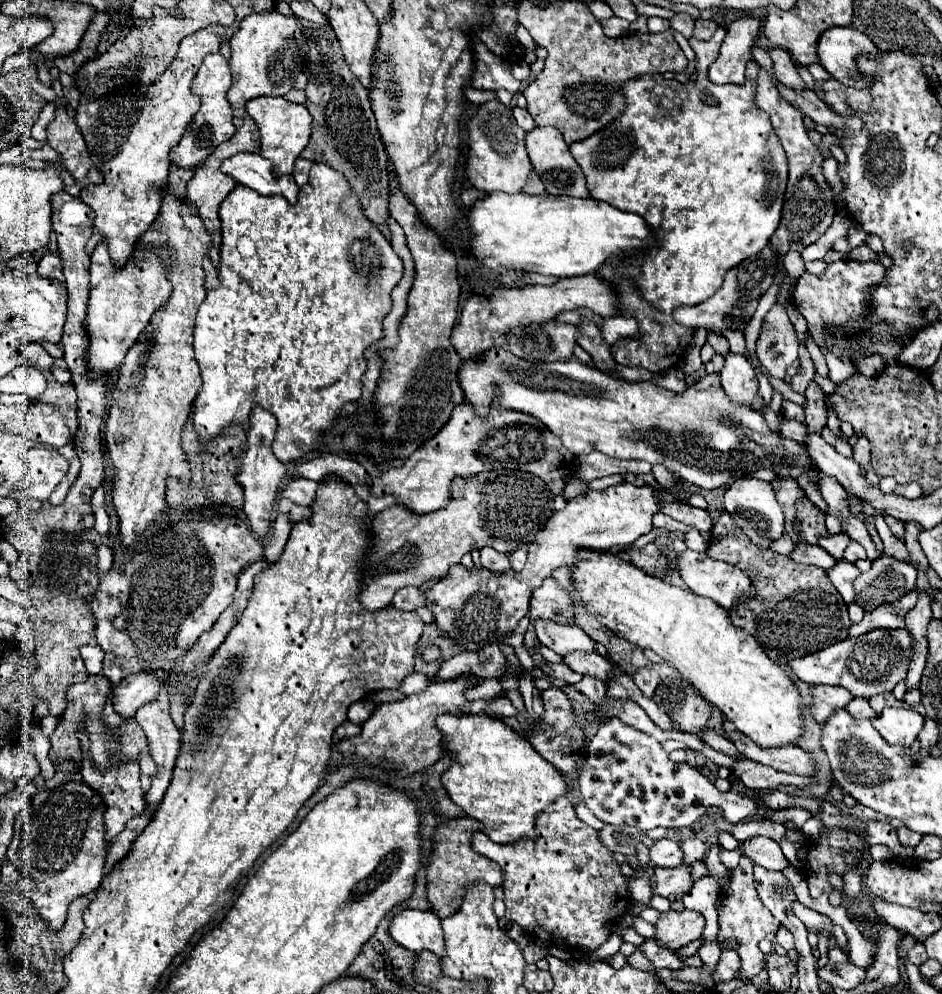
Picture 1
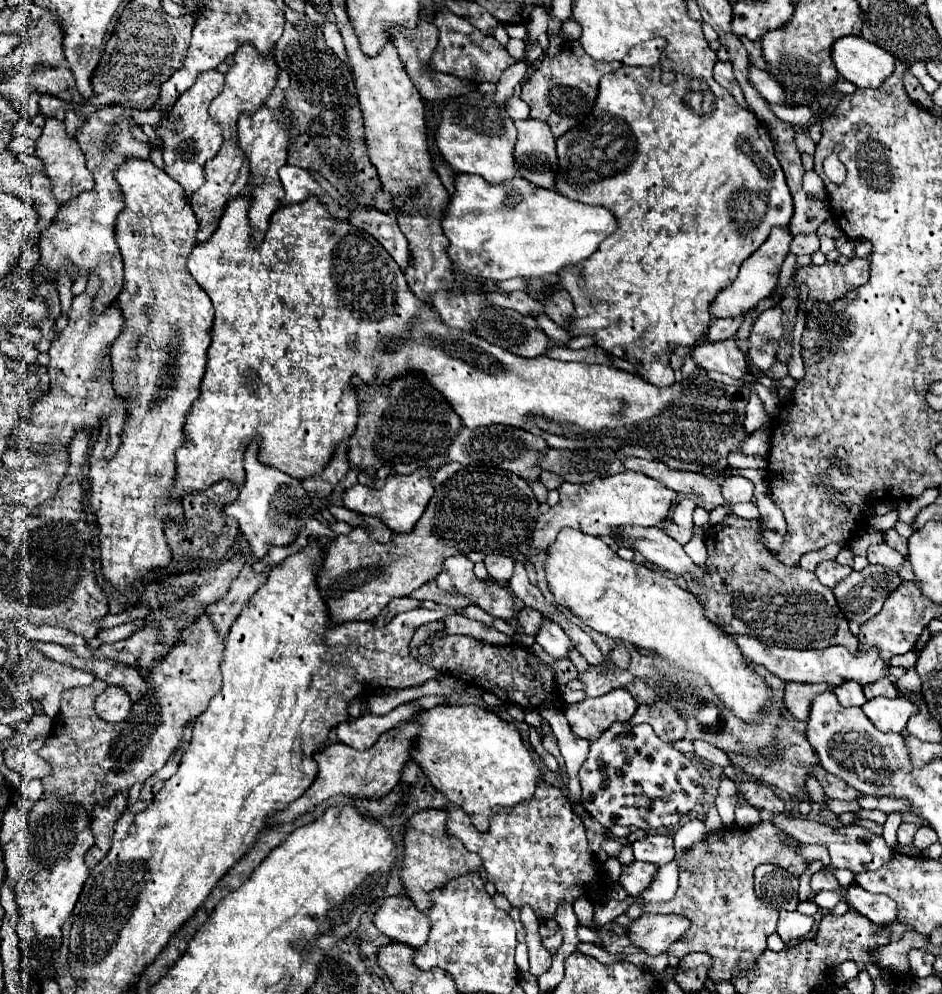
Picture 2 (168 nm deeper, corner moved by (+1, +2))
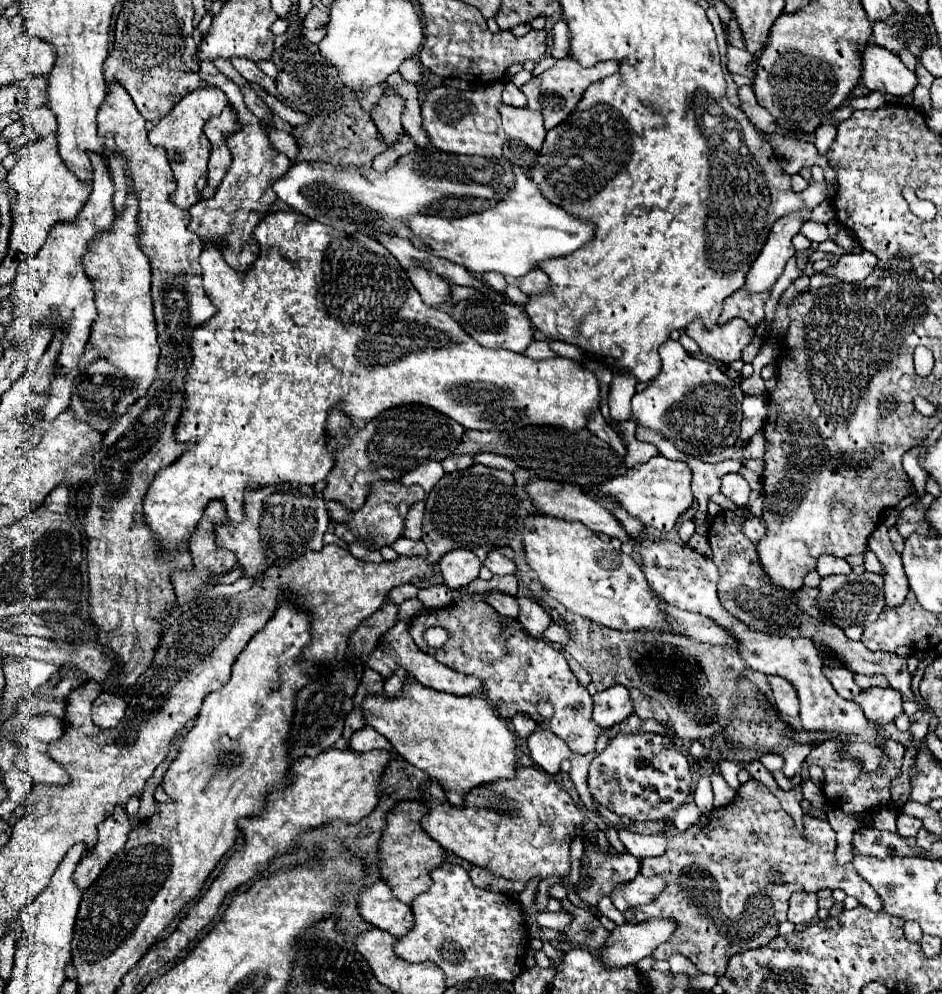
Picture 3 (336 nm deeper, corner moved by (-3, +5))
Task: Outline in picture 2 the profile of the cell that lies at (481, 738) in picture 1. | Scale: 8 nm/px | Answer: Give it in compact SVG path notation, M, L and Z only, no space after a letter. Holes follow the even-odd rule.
M442 704L418 712L414 718L422 726L412 744L412 760L428 774L428 782L440 790L448 802L458 804L478 830L488 830L496 806L508 808L532 796L540 770L522 742L516 726L502 720L492 710L476 704Z

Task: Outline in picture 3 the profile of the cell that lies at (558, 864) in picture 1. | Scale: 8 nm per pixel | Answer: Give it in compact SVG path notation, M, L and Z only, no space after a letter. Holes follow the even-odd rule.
M520 767L516 779L512 781L494 781L482 787L472 789L466 799L464 807L454 807L448 803L444 791L438 787L436 781L422 787L424 801L430 807L430 813L420 821L424 831L436 839L446 851L470 861L476 867L486 867L492 875L504 877L508 881L528 883L532 877L538 879L564 879L570 875L570 831L580 833L584 825L584 815L574 805L572 797L558 787L556 781L550 779L548 773L534 769L534 767Z

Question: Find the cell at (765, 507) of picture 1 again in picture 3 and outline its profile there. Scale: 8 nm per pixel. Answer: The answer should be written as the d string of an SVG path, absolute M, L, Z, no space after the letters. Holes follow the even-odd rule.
M728 473L722 477L722 489L720 489L728 499L732 499L738 507L744 507L748 503L750 495L750 485L740 473Z

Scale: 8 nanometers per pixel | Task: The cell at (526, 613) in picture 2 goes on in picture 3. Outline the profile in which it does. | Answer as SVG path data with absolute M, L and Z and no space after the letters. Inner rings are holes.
M486 593L484 597L500 615L504 615L506 619L518 619L520 615L520 607L518 607L518 599L514 595L506 595L506 593Z

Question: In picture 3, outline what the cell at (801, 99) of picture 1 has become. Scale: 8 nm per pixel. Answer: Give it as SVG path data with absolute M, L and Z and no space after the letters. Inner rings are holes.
M728 45L728 71L730 73L738 73L750 79L756 79L756 57L752 53L748 53L746 49L736 49L732 45Z

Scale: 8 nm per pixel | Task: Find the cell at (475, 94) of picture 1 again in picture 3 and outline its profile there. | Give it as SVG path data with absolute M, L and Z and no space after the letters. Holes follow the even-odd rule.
M412 55L412 59L406 59L398 71L406 81L410 81L414 85L418 85L422 81L422 67L420 67L420 61L416 55Z

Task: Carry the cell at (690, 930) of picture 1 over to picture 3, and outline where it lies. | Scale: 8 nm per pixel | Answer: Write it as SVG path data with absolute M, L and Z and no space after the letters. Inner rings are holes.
M648 919L644 923L624 923L616 927L606 947L602 949L602 957L598 957L604 967L624 967L636 965L642 957L648 957L666 943L676 931L674 919Z

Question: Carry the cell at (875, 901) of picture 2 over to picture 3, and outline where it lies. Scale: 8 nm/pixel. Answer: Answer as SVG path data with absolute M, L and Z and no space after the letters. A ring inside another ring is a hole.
M750 779L744 783L734 803L726 805L724 809L708 811L700 817L698 823L694 823L686 833L674 833L672 827L666 829L668 835L668 849L662 857L642 859L642 875L662 875L666 879L666 891L662 891L652 903L634 907L626 911L626 921L636 923L650 917L672 917L678 923L678 929L674 931L672 939L658 947L652 957L656 959L668 959L674 953L680 953L688 957L702 973L708 975L724 975L726 963L732 955L768 945L778 935L778 925L786 921L788 911L788 899L797 892L815 893L820 889L842 889L846 895L860 901L860 905L880 911L884 903L880 903L880 895L864 883L864 879L854 871L852 865L838 867L834 861L834 849L836 849L836 833L826 821L814 819L810 815L804 817L806 831L800 833L794 825L794 819L780 807L780 801L756 779ZM768 871L780 871L786 877L784 885L776 885L768 879Z

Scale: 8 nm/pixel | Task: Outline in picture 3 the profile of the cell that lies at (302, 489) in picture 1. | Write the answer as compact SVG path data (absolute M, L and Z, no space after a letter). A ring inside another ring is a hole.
M400 537L396 543L392 543L392 549L398 553L398 555L406 555L406 557L412 557L412 555L426 555L426 547L422 541L412 541L408 537Z

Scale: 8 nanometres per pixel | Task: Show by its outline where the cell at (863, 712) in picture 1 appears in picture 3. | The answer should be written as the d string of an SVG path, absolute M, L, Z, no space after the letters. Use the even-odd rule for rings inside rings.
M824 667L824 675L834 683L834 689L846 697L846 699L854 699L856 693L860 693L860 687L854 683L854 673L846 667L840 669L826 669Z

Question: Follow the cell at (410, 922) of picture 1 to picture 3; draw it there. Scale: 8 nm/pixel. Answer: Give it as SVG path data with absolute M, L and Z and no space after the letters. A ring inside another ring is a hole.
M376 881L372 887L364 889L360 893L358 905L360 915L368 923L392 933L398 939L412 929L412 909L400 903L384 881Z

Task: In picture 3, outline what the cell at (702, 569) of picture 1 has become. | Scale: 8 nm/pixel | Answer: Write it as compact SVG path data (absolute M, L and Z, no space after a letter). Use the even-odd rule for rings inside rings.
M532 477L526 493L530 495L532 503L546 515L552 515L552 517L558 517L558 519L566 519L566 521L580 521L584 523L586 527L590 527L594 533L604 533L608 537L614 537L614 539L620 539L622 543L630 543L636 547L636 541L624 531L624 527L620 527L620 521L608 511L604 509L598 501L594 501L592 497L588 497L582 487L576 487L576 485L570 485L570 483L556 483L556 481L548 481L548 479L538 479L538 477Z

